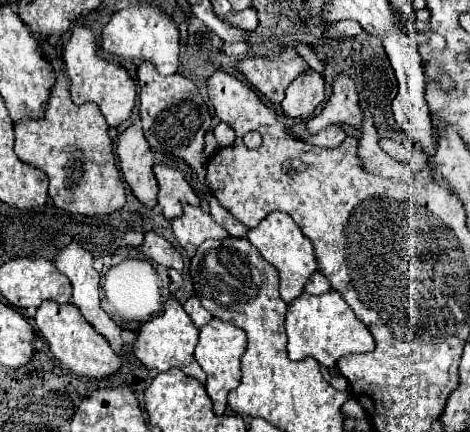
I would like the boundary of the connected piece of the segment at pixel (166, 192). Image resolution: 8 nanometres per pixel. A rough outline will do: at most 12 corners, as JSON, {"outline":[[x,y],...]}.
{"outline":[[154,166],[158,206],[172,220],[182,204],[200,204],[184,176],[170,166]]}

